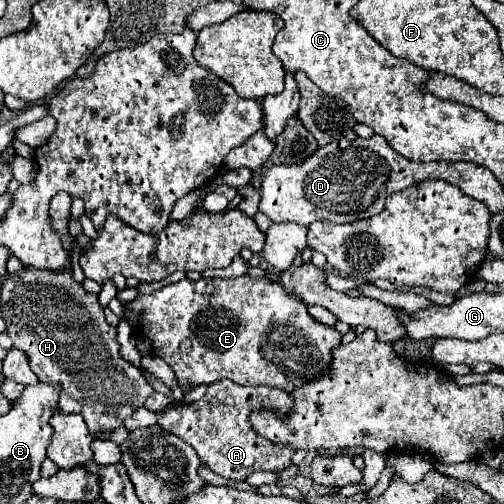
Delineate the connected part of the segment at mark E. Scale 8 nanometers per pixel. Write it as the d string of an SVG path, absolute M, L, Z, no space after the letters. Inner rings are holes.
M238 276L238 278L200 278L196 282L184 278L176 284L162 286L152 294L142 294L130 302L130 310L138 314L134 328L150 338L154 354L162 358L176 374L182 386L214 384L218 380L232 380L242 386L272 386L294 392L312 378L324 376L332 364L332 350L340 346L336 328L318 324L306 310L306 304L284 294L280 284L266 278Z

